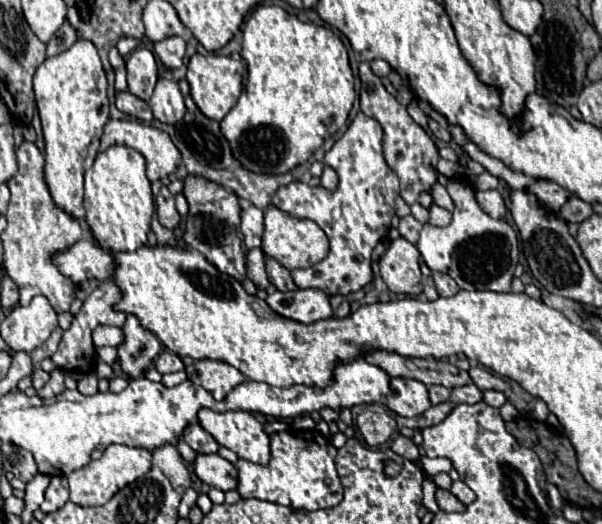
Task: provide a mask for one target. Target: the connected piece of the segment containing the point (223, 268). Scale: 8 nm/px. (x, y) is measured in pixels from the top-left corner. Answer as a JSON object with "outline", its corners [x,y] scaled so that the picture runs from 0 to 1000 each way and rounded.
{"outline":[[[312,332],[306,340],[306,363],[302,370],[312,382],[312,412],[309,412],[309,435],[306,435],[306,462],[329,477],[349,504],[355,504],[369,523],[379,523],[385,531],[405,534],[405,504],[409,504],[409,485],[402,477],[402,458],[399,458],[399,389],[395,374],[372,355],[336,340],[336,336],[319,336]]]}

